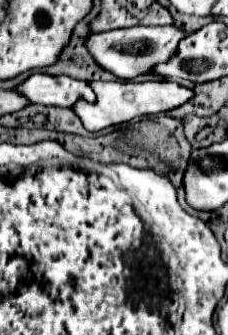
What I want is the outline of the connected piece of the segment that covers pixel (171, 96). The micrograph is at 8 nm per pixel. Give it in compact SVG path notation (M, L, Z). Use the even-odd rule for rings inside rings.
M115 80L115 82L89 82L91 88L97 94L95 102L77 102L73 106L75 114L81 118L83 126L91 132L103 130L113 124L129 122L137 116L145 114L157 114L157 112L167 112L171 108L177 108L185 104L193 92L177 82L171 80L151 80L151 82L133 82L133 80Z

